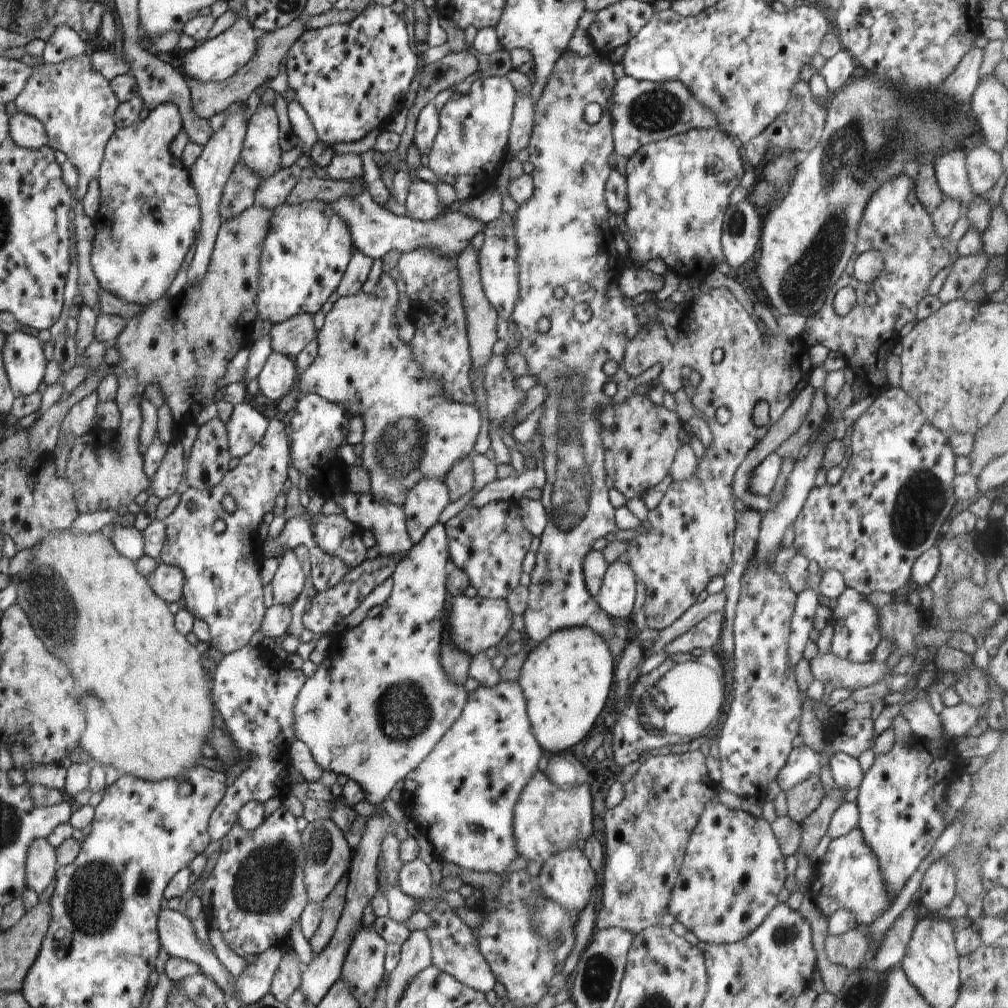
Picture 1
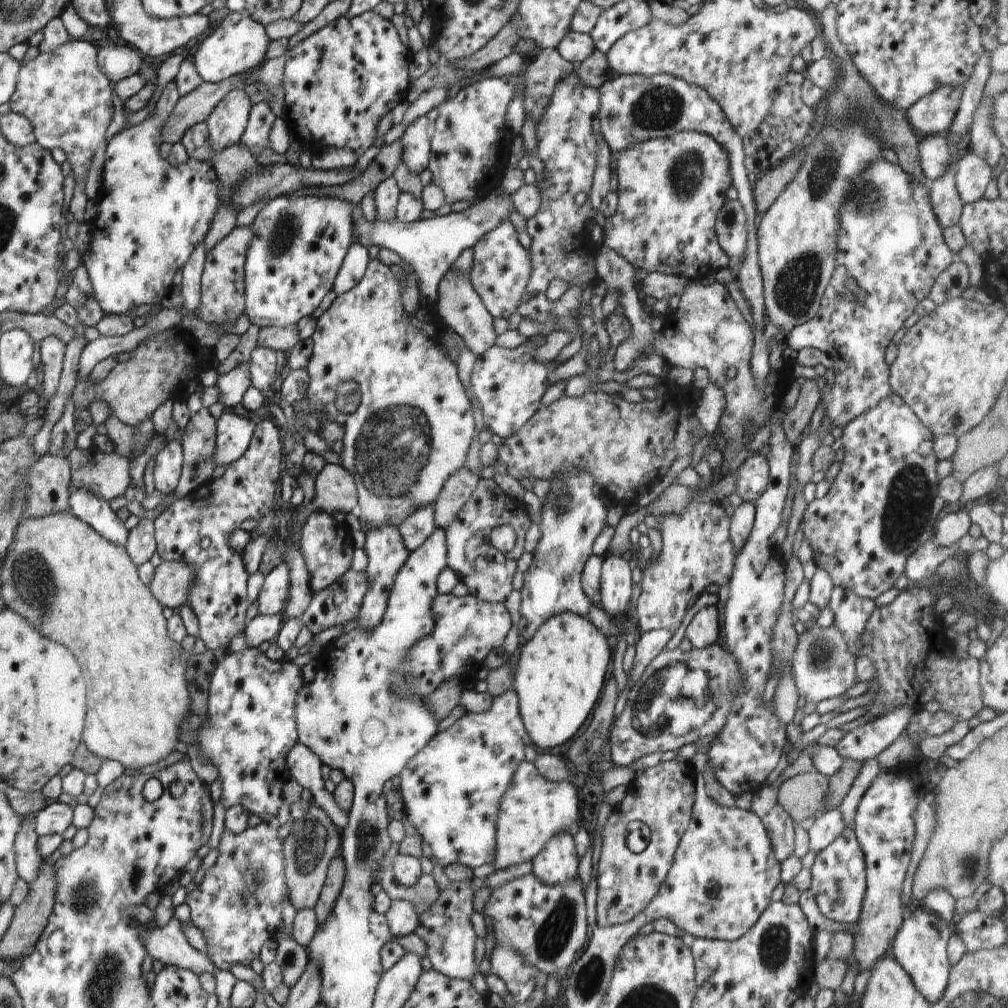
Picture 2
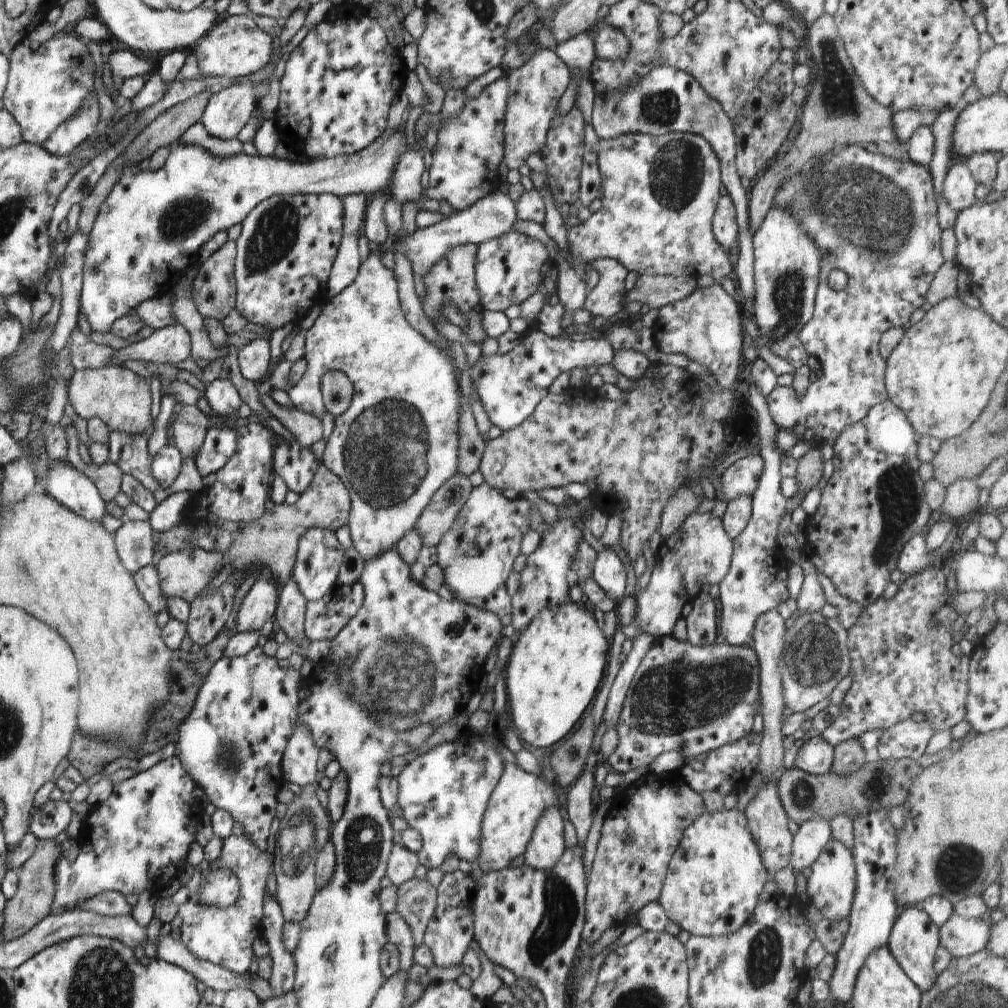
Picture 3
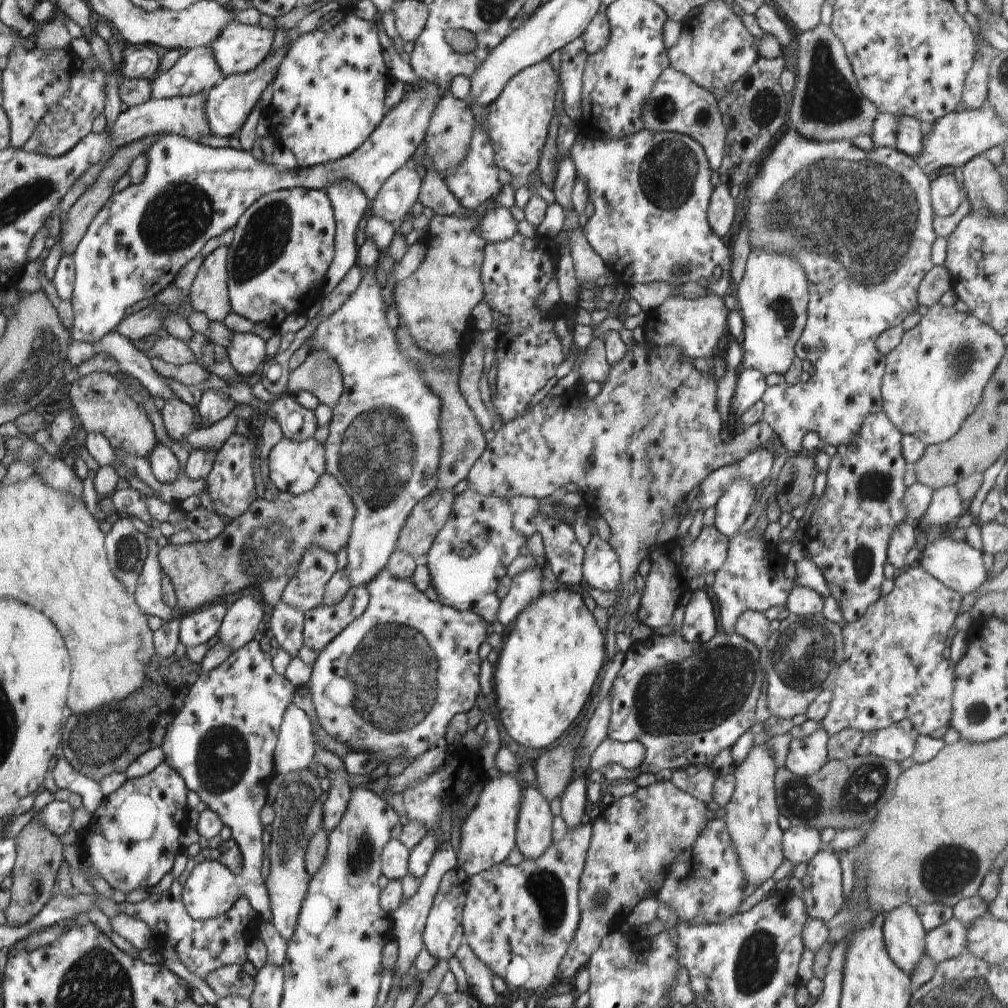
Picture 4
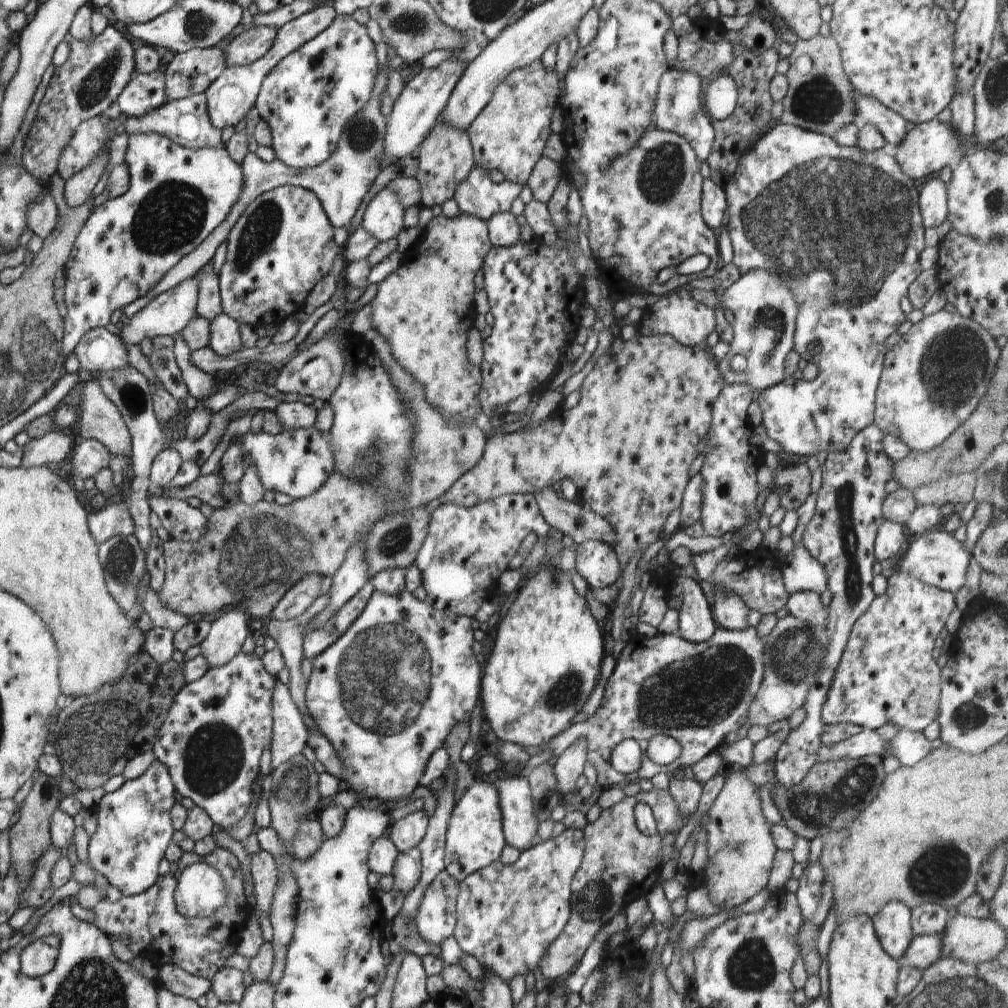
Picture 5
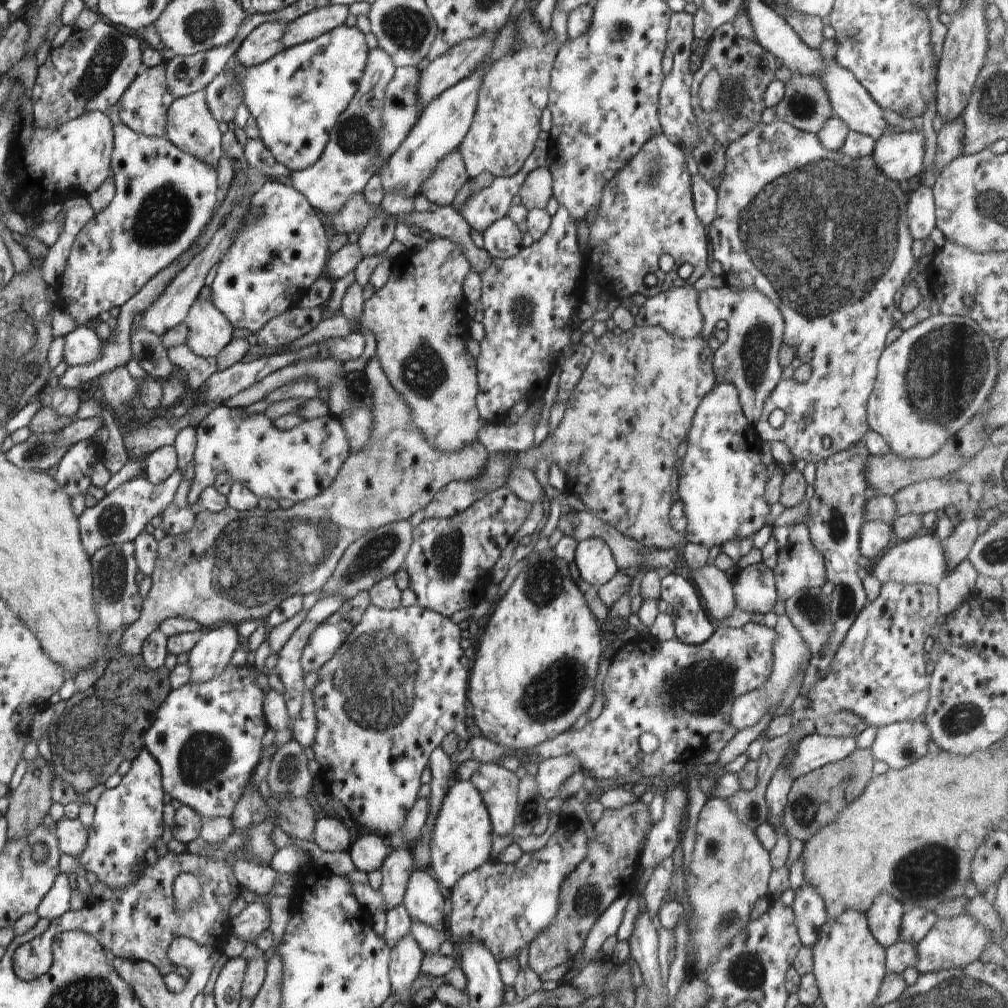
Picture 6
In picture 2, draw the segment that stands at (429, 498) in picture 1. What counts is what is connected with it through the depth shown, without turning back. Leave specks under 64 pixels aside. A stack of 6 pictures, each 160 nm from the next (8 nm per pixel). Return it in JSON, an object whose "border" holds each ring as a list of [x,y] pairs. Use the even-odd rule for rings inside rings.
{"border":[[[432,504],[427,507],[417,508],[406,517],[406,520],[402,521],[397,529],[401,534],[401,540],[404,541],[404,546],[411,553],[419,546],[422,546],[436,528]]]}

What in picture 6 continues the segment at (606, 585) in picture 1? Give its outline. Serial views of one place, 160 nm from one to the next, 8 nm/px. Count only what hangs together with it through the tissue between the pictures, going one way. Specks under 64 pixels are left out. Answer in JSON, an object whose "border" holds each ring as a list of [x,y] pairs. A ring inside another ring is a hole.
{"border":[[[598,537],[578,542],[573,561],[582,580],[596,588],[606,584],[619,571],[610,547]]]}

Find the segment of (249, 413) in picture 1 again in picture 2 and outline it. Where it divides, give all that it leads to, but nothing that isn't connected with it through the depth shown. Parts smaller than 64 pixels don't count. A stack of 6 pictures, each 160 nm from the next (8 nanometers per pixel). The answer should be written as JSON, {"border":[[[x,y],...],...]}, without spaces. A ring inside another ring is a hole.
{"border":[[[225,409],[216,421],[214,462],[227,467],[246,452],[250,444],[255,423],[238,416],[233,410]]]}

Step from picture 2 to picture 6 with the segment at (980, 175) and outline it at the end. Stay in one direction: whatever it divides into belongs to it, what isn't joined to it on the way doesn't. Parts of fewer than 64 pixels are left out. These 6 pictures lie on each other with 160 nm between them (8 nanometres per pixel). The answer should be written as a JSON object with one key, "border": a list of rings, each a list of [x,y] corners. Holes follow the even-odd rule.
{"border":[[[918,184],[914,192],[909,192],[907,213],[910,236],[914,241],[924,241],[934,230],[936,222],[935,200],[930,187]]]}

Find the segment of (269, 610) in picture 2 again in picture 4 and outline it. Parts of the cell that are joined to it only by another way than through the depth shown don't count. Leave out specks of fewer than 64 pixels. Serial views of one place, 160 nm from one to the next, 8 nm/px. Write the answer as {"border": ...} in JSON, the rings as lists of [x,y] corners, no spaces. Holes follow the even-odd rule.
{"border":[[[252,596],[238,598],[228,608],[219,626],[219,643],[235,651],[250,642],[262,620],[263,606],[262,601]]]}

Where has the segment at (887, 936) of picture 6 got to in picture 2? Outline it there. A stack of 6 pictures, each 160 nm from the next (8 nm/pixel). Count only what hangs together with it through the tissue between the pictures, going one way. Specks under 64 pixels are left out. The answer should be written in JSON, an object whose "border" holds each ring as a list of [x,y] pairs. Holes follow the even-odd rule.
{"border":[[[920,908],[906,914],[902,926],[895,934],[890,953],[896,962],[910,975],[918,992],[930,1003],[935,1003],[947,989],[951,964],[947,957],[947,942],[953,935],[936,913],[924,912]]]}

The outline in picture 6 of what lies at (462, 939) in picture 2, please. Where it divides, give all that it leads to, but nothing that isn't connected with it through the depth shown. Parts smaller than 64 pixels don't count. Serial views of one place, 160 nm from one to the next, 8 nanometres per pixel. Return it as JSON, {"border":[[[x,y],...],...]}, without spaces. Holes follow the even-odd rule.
{"border":[[[413,870],[410,873],[402,902],[413,921],[427,926],[446,927],[448,895],[431,871]]]}

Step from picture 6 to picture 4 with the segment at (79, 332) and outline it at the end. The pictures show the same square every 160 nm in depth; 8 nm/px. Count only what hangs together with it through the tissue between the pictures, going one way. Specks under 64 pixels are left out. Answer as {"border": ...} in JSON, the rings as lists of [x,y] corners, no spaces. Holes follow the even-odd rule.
{"border":[[[118,331],[107,332],[94,344],[94,347],[96,354],[100,352],[110,355],[110,358],[117,362],[119,370],[136,378],[151,396],[161,396],[165,400],[176,397],[164,382],[165,378],[153,369],[149,362],[150,358],[136,349],[132,341]]]}

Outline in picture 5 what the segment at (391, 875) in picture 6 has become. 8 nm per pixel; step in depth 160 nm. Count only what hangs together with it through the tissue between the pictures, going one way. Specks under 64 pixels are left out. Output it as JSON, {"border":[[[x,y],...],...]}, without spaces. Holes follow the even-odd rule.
{"border":[[[416,846],[395,860],[391,872],[393,889],[400,891],[405,896],[419,883],[421,872],[421,854]]]}

